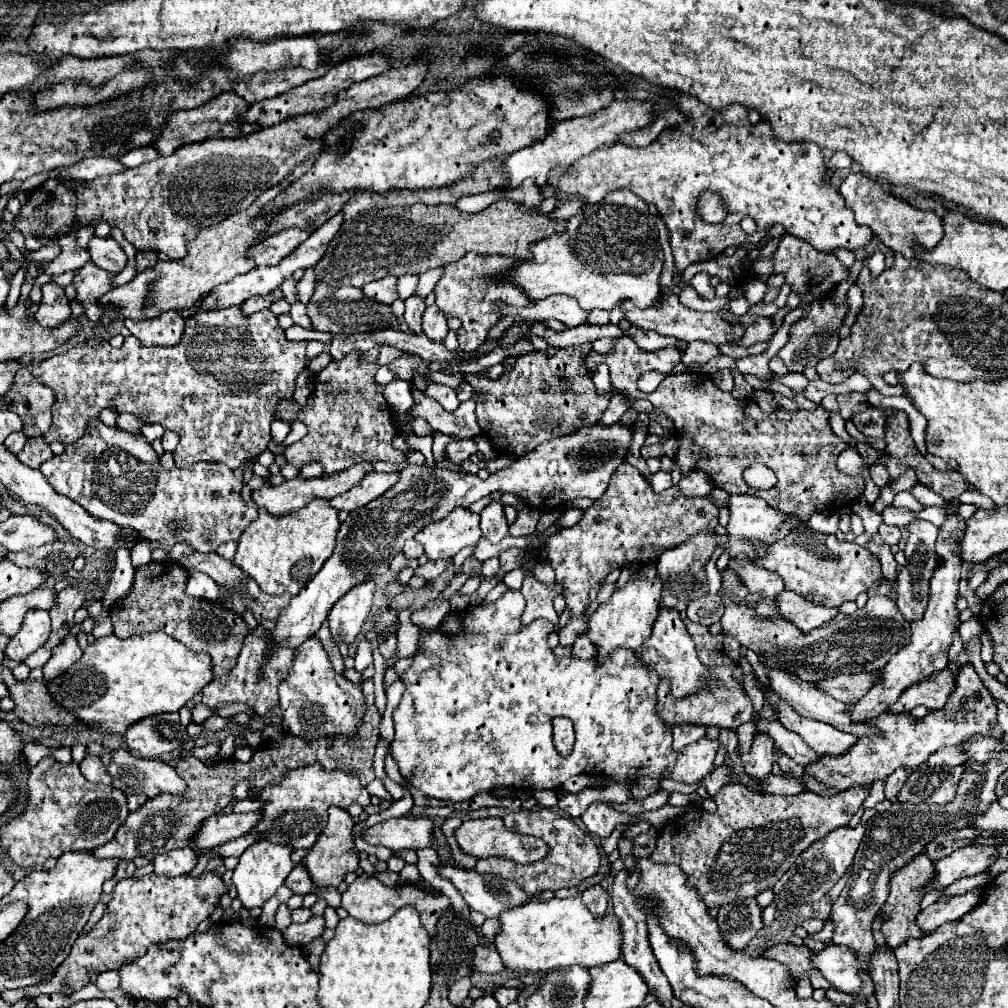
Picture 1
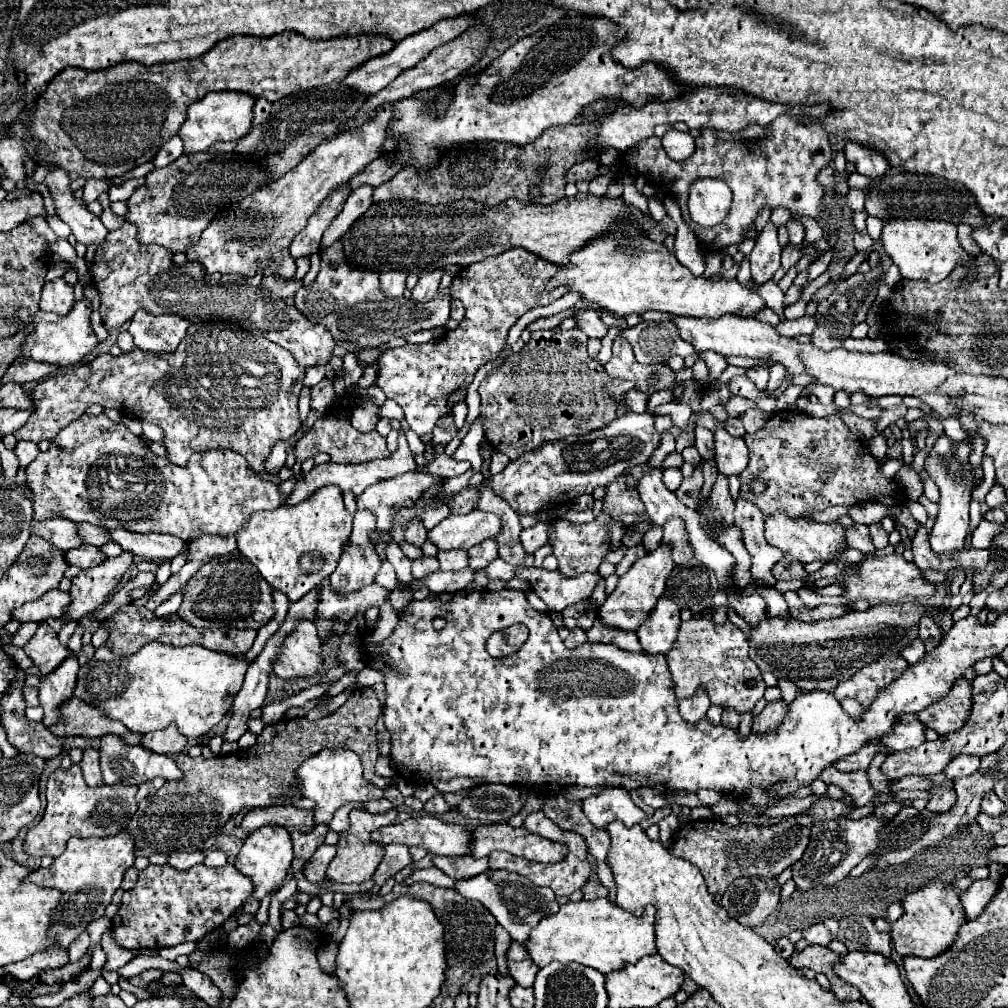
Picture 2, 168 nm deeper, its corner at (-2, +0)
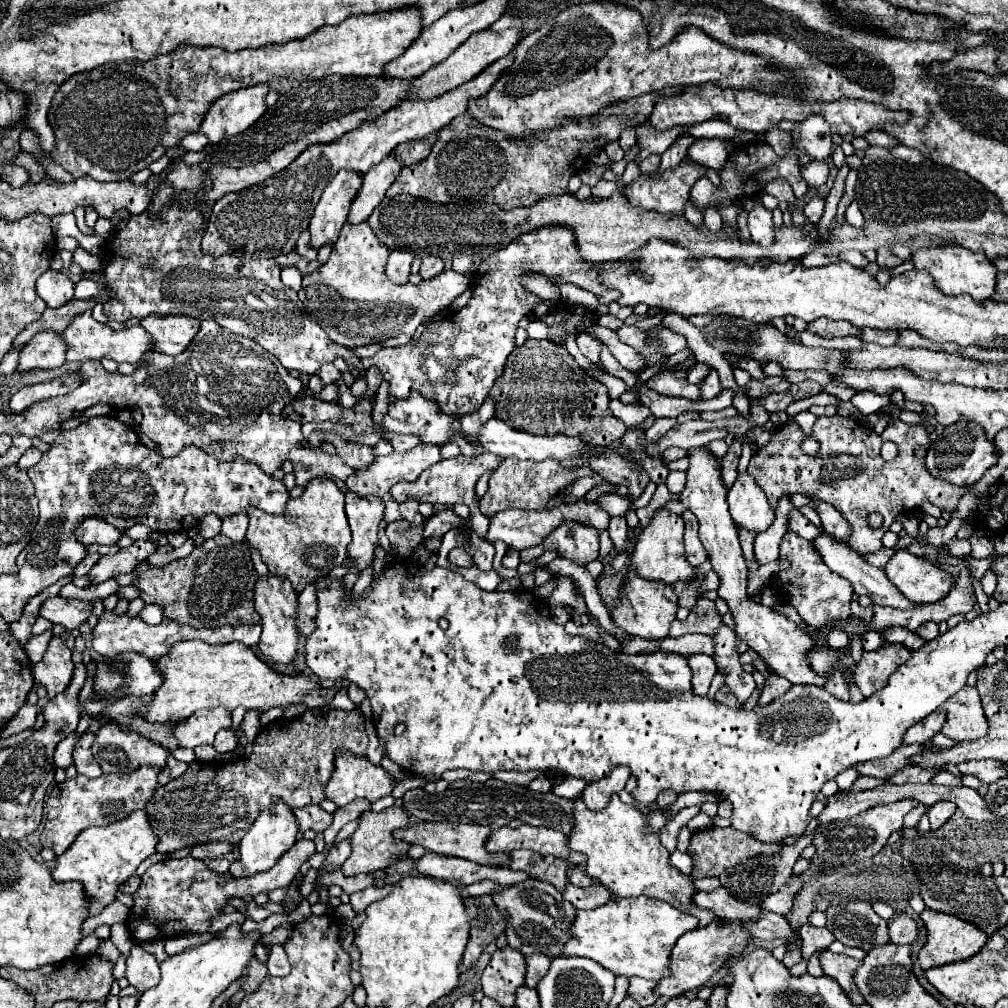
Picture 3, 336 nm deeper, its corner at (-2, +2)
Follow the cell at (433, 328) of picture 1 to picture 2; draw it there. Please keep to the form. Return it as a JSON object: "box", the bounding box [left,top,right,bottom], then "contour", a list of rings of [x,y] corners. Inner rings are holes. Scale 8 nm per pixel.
{"box":[294,239,450,347],"contour":[[[340,239],[330,247],[324,247],[322,267],[316,281],[302,287],[294,295],[294,301],[304,317],[324,325],[336,341],[348,341],[360,347],[378,347],[394,337],[404,337],[422,329],[436,329],[450,319],[450,287],[438,291],[438,295],[426,303],[416,303],[406,297],[388,297],[380,287],[376,271],[360,269],[346,261]]]}

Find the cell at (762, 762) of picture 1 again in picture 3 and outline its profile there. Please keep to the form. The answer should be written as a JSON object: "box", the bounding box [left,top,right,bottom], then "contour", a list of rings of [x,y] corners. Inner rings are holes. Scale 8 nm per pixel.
{"box":[758,675,792,705],"contour":[[[770,675],[766,679],[766,687],[758,699],[758,705],[768,705],[768,703],[776,701],[776,697],[782,697],[790,687],[792,687],[792,683],[788,679],[778,677],[778,675]]]}

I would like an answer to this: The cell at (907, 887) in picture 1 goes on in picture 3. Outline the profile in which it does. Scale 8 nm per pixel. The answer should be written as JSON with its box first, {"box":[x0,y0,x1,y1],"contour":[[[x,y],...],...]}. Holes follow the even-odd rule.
{"box":[918,909,986,969],"contour":[[[924,909],[920,913],[920,919],[922,919],[924,927],[926,927],[926,943],[918,953],[918,961],[920,961],[922,969],[952,963],[952,961],[960,961],[960,959],[968,959],[974,953],[978,953],[986,943],[986,935],[984,935],[982,929],[978,929],[976,925],[972,925],[968,921],[960,921],[960,919],[956,919],[956,917],[948,915],[948,913]]]}

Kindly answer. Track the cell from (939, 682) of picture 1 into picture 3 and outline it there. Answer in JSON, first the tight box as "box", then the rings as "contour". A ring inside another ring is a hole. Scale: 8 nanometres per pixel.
{"box":[940,687,988,741],"contour":[[[964,687],[956,697],[950,697],[940,709],[946,713],[942,733],[954,741],[974,741],[986,735],[988,723],[980,705],[980,695],[974,687]]]}

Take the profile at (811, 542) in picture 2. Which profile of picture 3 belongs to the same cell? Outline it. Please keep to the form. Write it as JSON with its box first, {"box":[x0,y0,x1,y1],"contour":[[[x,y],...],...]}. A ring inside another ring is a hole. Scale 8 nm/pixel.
{"box":[814,533,916,609],"contour":[[[820,533],[816,539],[814,539],[814,545],[816,545],[816,551],[820,553],[820,557],[824,559],[824,563],[838,575],[842,575],[844,579],[848,579],[854,587],[854,593],[856,595],[866,595],[870,597],[870,601],[874,605],[886,605],[886,607],[896,607],[896,609],[914,609],[916,603],[908,601],[890,581],[888,577],[884,575],[882,569],[878,567],[872,567],[868,565],[868,561],[864,561],[862,555],[858,555],[846,541],[838,541],[836,537],[832,537],[830,533]]]}

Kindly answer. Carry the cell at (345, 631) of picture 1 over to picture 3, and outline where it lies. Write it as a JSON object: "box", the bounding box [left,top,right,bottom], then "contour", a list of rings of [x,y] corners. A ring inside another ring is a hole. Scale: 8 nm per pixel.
{"box":[342,493,384,589],"contour":[[[346,493],[346,515],[352,529],[352,543],[348,545],[350,569],[342,577],[342,585],[352,589],[358,575],[372,565],[374,551],[380,545],[378,525],[384,519],[384,503],[380,497],[368,495],[360,497],[356,493]]]}

